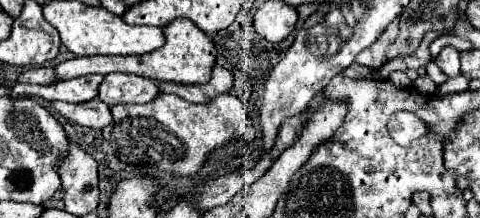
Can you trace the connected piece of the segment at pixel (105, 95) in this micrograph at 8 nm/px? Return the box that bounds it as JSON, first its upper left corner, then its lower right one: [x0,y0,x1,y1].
[99,74,159,106]

